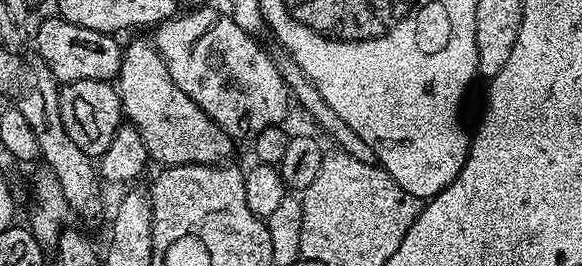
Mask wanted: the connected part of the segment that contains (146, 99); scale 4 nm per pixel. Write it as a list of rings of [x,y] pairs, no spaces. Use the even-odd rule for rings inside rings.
[[[137,40],[134,44],[125,44],[121,53],[121,73],[115,81],[117,93],[121,96],[121,106],[128,123],[137,128],[148,155],[158,160],[158,165],[174,164],[221,164],[233,152],[234,137],[229,136],[219,125],[201,109],[194,100],[187,98],[179,86],[169,77],[169,71],[160,56],[155,54],[152,43],[144,44]]]

